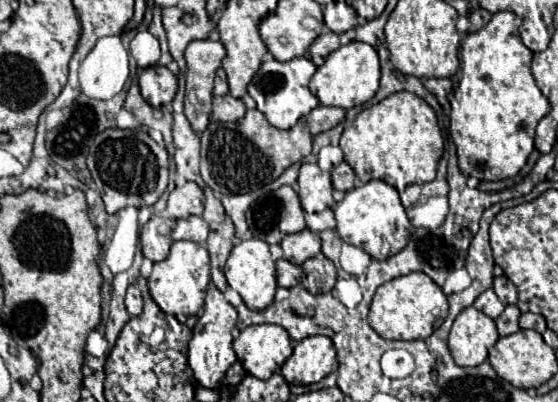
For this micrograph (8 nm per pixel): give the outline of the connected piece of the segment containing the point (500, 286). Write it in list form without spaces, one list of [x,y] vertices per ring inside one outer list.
[[[497,276],[495,284],[493,284],[493,290],[503,304],[517,304],[517,288],[509,278]]]

